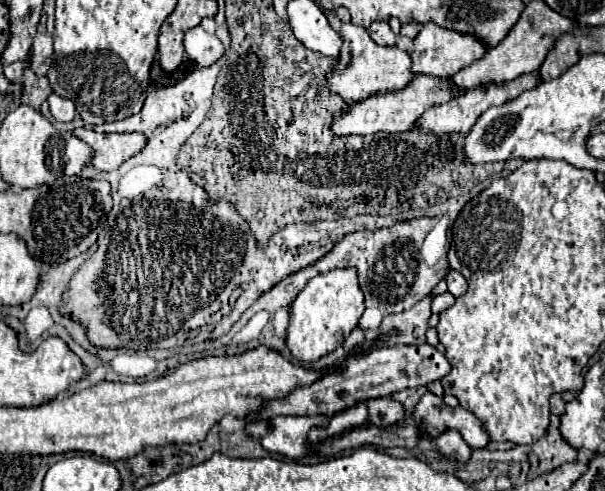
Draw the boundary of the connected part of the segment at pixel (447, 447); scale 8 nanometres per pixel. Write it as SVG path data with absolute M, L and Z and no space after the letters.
M447 430L443 432L437 440L435 446L439 450L439 454L447 460L457 460L457 462L465 462L469 460L471 448L465 444L465 440L461 438L461 434L457 430Z

